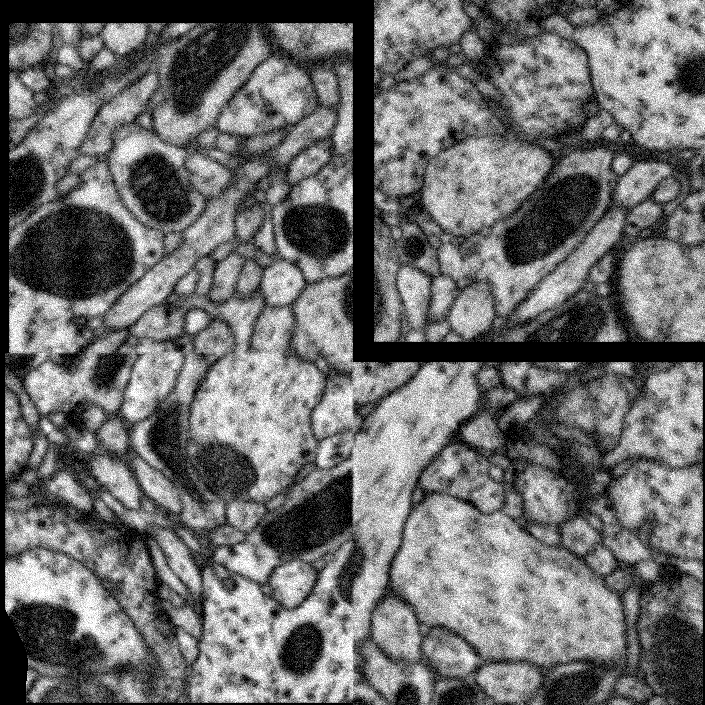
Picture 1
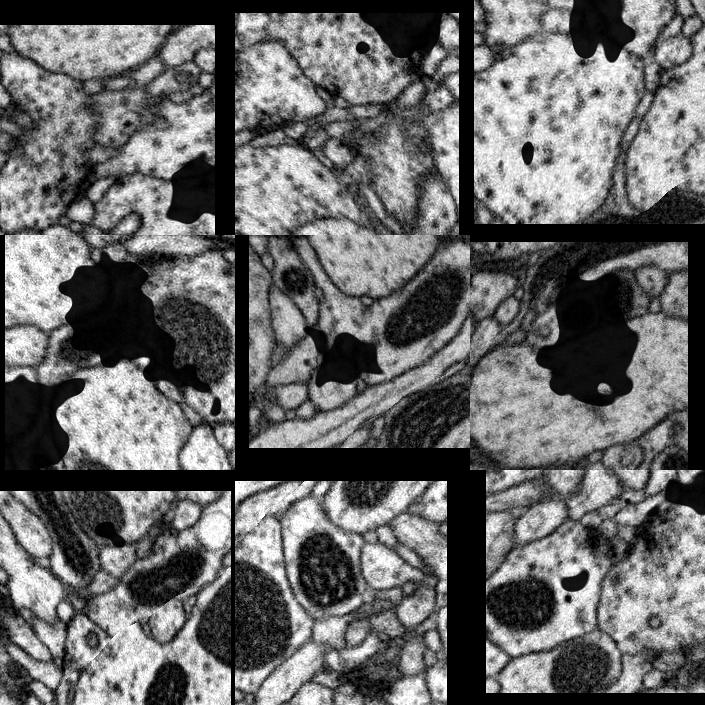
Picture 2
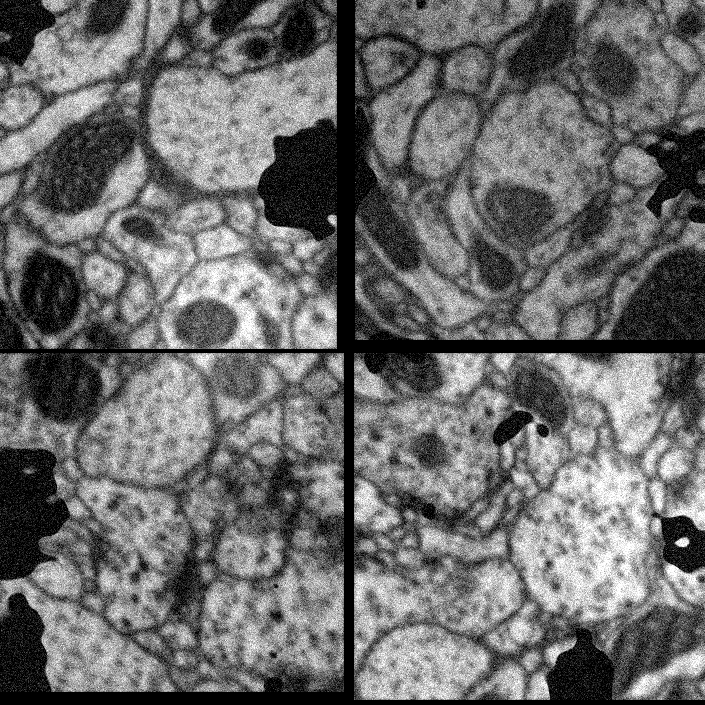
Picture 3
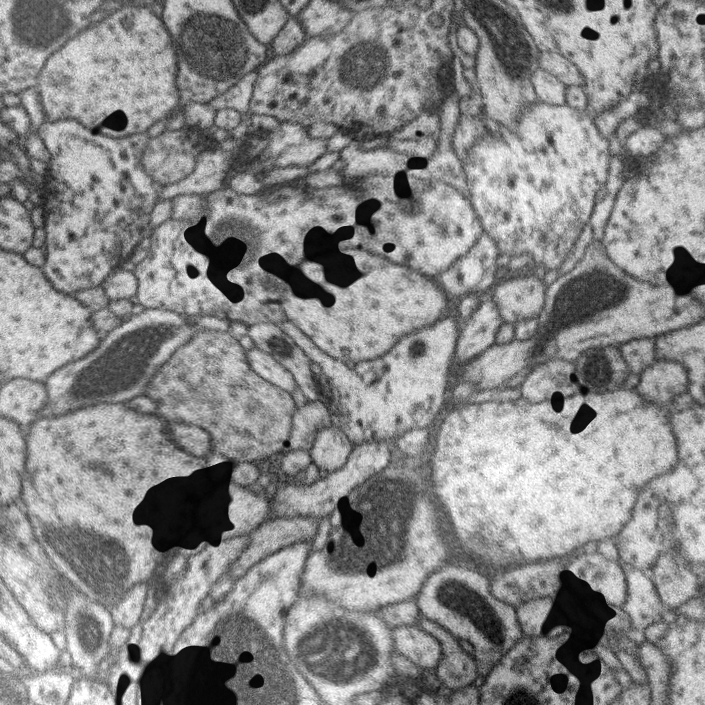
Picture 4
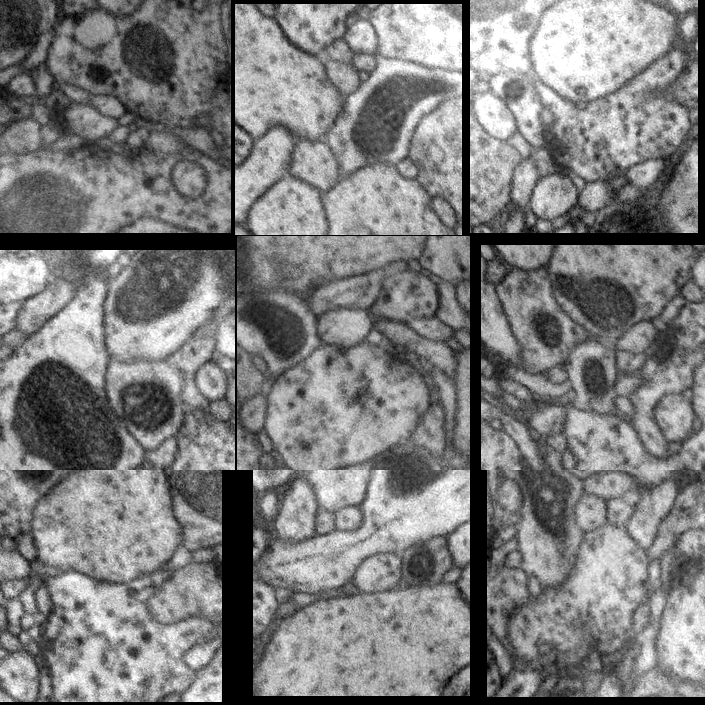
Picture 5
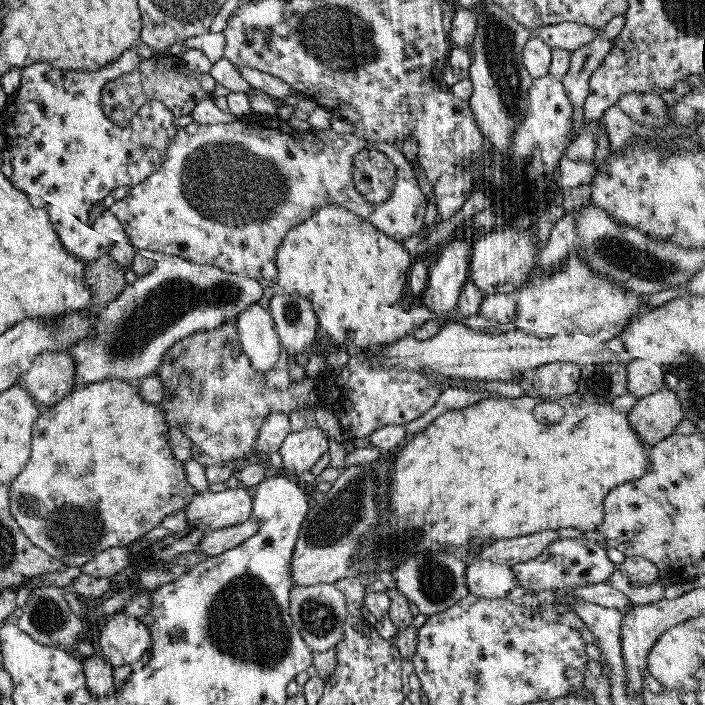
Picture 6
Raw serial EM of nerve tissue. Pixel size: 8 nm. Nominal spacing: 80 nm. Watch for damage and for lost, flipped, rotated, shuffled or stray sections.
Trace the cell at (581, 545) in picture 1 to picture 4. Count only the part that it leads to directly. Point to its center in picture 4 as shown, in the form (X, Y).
(120, 285)

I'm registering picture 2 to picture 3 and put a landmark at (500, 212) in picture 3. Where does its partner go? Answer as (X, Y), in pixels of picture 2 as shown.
(80, 502)

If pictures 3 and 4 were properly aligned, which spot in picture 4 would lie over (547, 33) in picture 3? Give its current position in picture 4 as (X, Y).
(112, 366)

